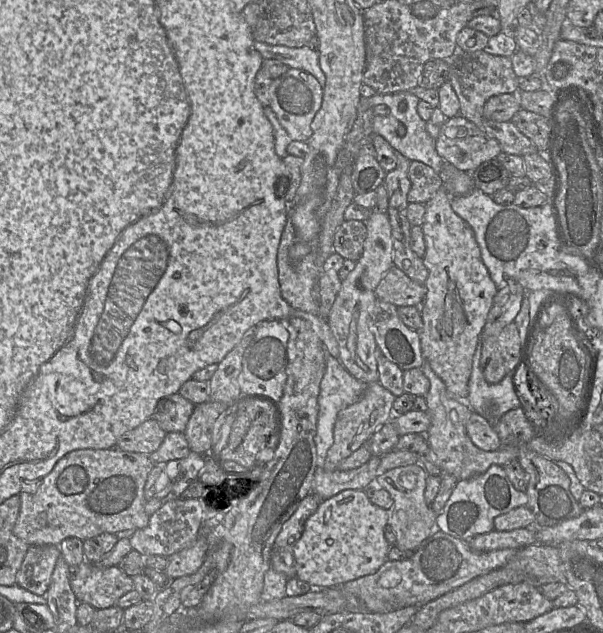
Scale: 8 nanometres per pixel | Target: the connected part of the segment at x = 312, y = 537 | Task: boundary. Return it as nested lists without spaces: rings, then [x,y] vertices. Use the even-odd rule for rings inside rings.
[[[348,489],[322,500],[317,510],[307,519],[303,533],[294,545],[296,577],[309,583],[312,588],[332,588],[376,573],[388,560],[390,545],[384,535],[388,520],[388,511],[374,505],[364,490]]]

